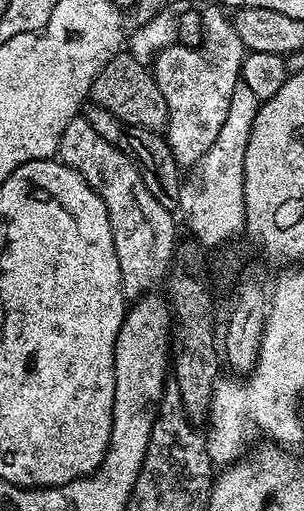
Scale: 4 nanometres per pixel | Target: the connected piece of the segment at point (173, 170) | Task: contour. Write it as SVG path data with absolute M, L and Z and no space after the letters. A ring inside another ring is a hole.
M96 105L86 106L83 118L89 122L91 129L95 129L95 133L99 133L99 137L103 137L103 141L115 145L115 149L119 149L133 162L135 169L139 169L139 177L142 179L143 185L155 197L155 201L159 201L159 205L173 209L180 204L183 182L181 173L183 171L172 155L164 134L148 131L139 125L127 125L123 121L119 121L119 117L115 117L115 113L107 113L107 109Z

